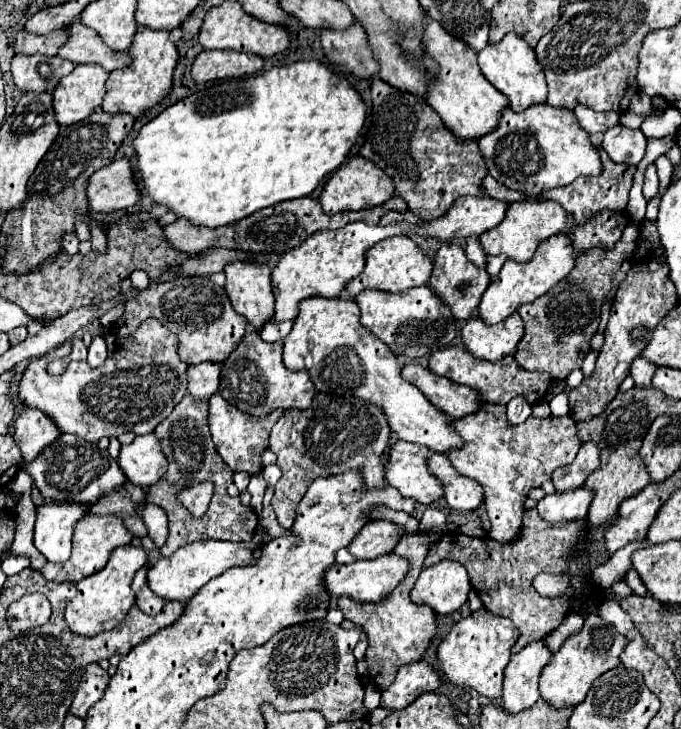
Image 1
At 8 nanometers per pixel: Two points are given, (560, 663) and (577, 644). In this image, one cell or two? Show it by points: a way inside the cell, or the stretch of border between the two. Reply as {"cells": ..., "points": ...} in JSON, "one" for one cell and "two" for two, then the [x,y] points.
{"cells":"one","points":[[568,650]]}

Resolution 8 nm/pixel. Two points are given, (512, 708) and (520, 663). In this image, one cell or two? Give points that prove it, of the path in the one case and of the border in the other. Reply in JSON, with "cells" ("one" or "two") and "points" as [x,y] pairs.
{"cells":"one","points":[[518,686]]}

